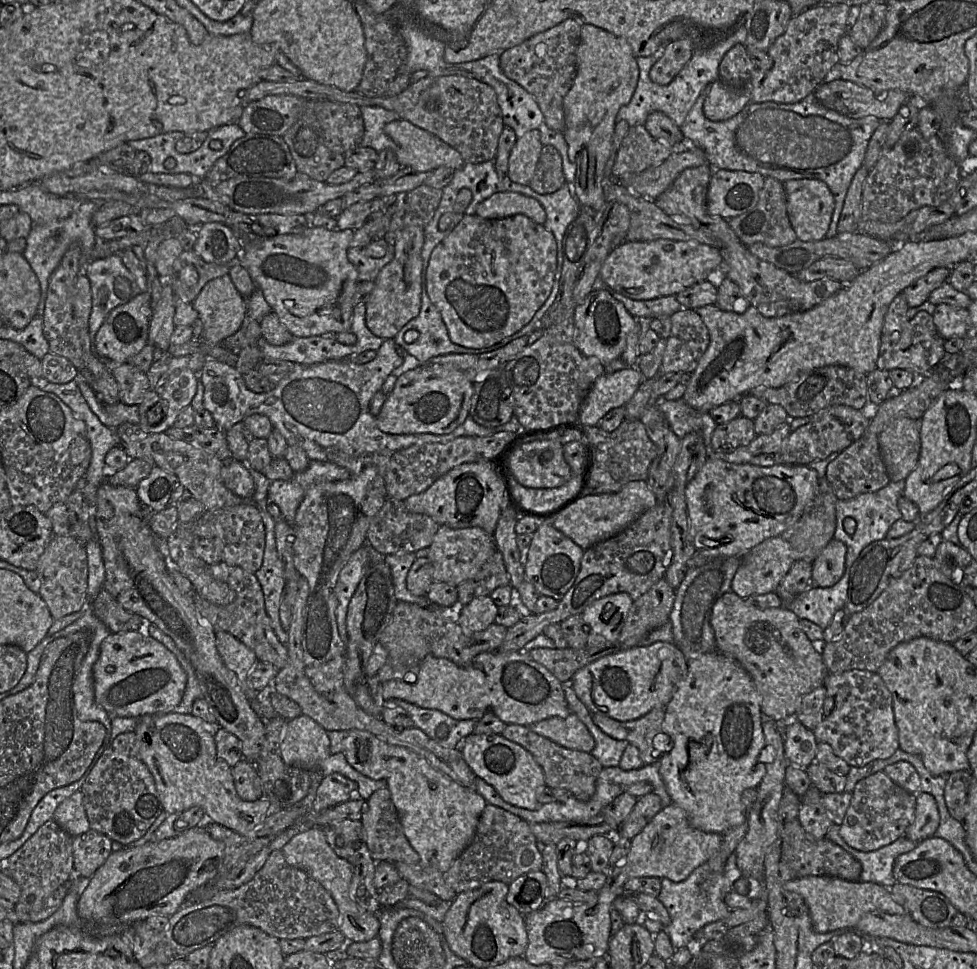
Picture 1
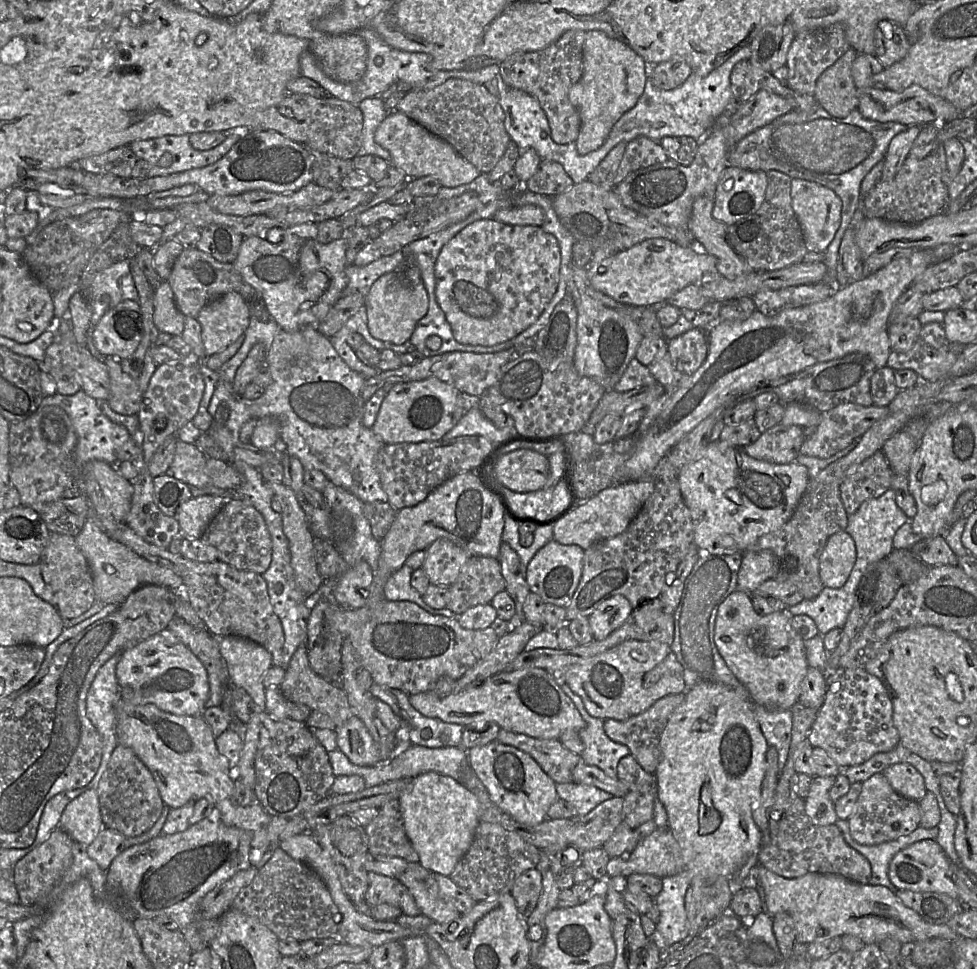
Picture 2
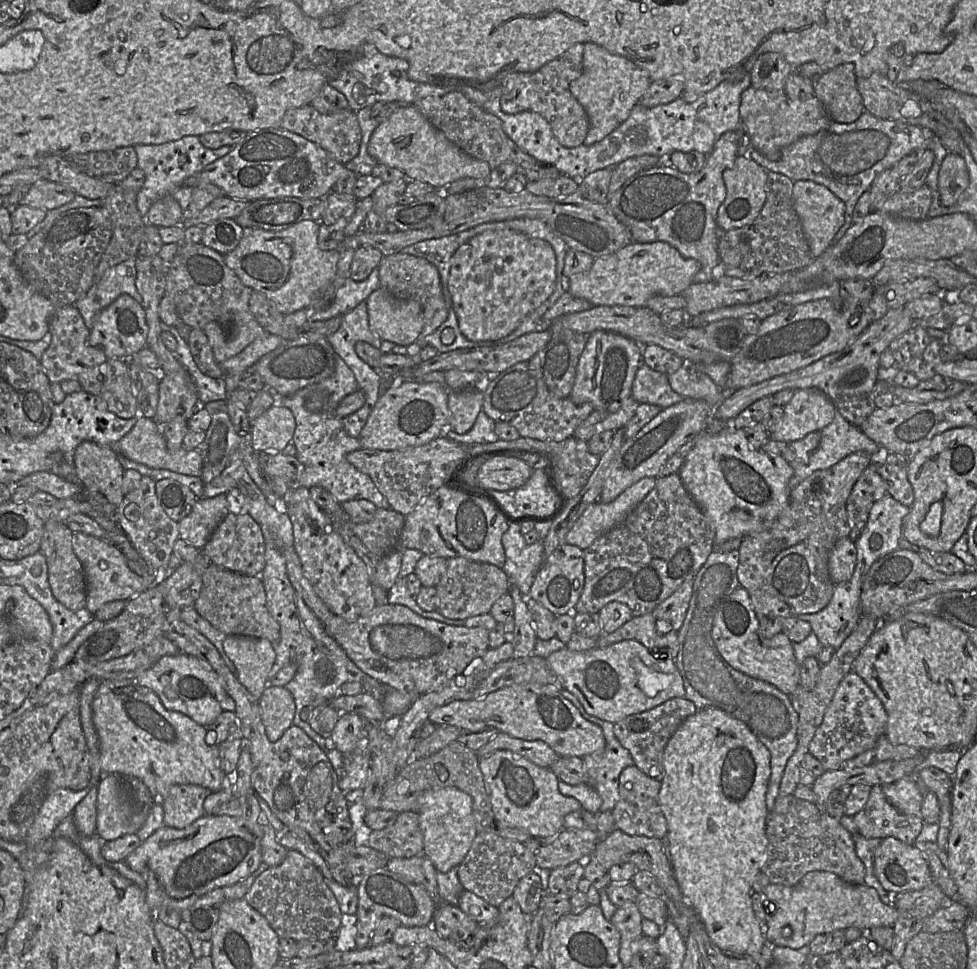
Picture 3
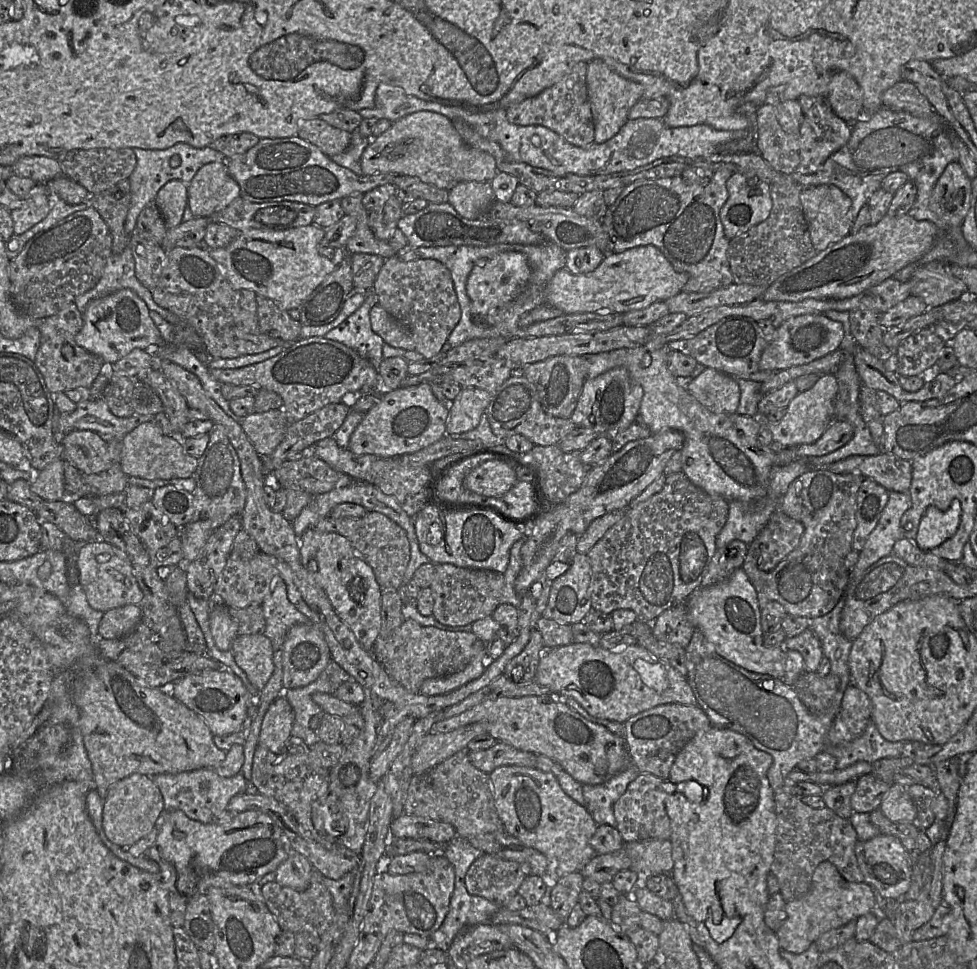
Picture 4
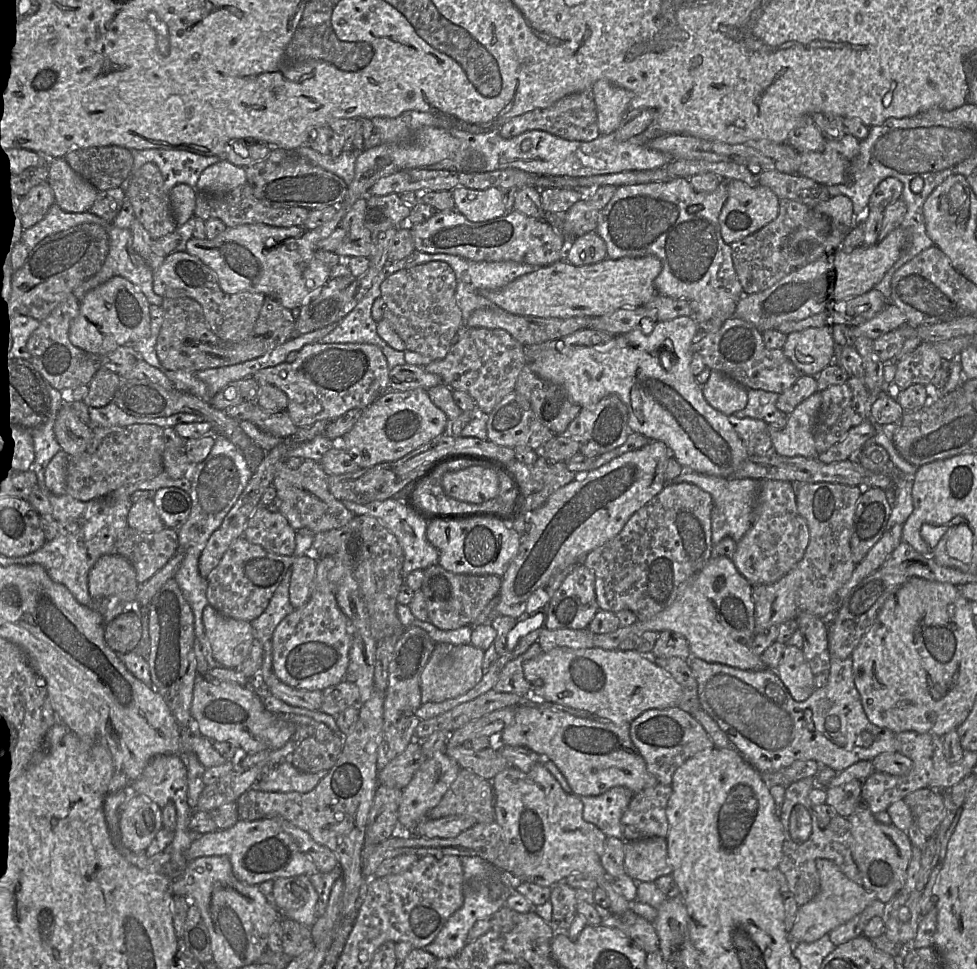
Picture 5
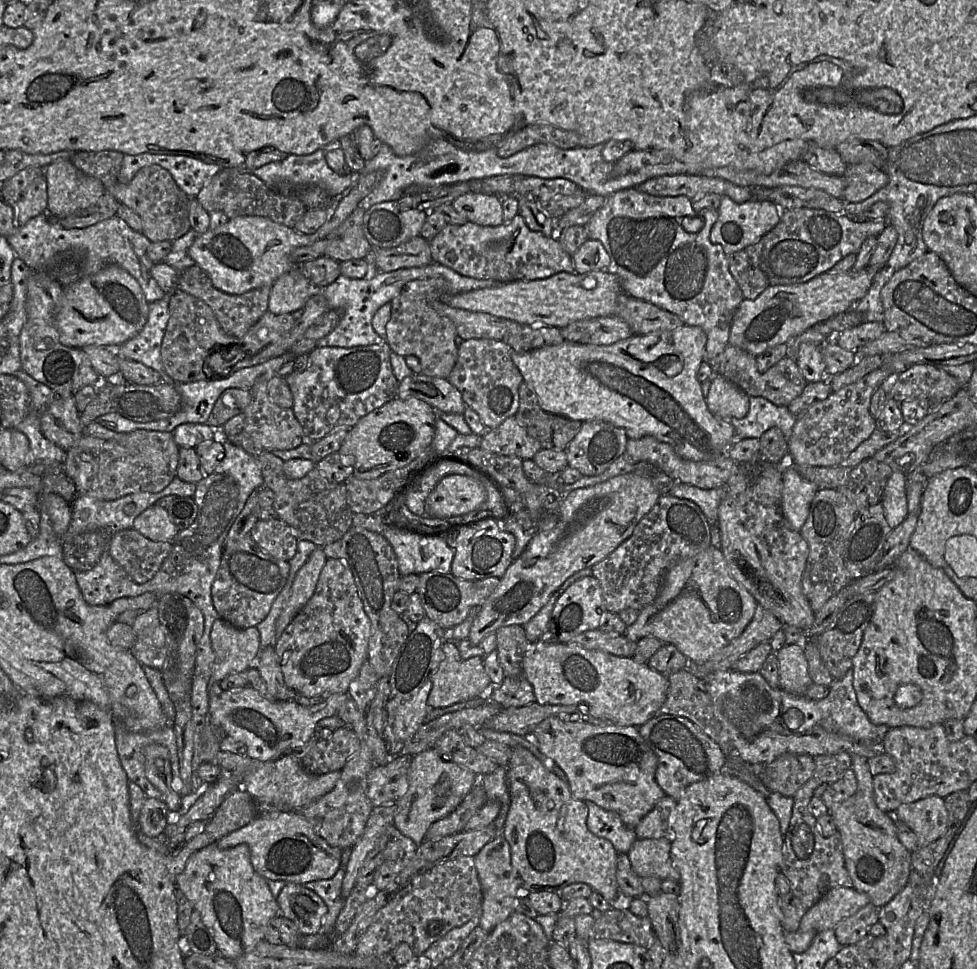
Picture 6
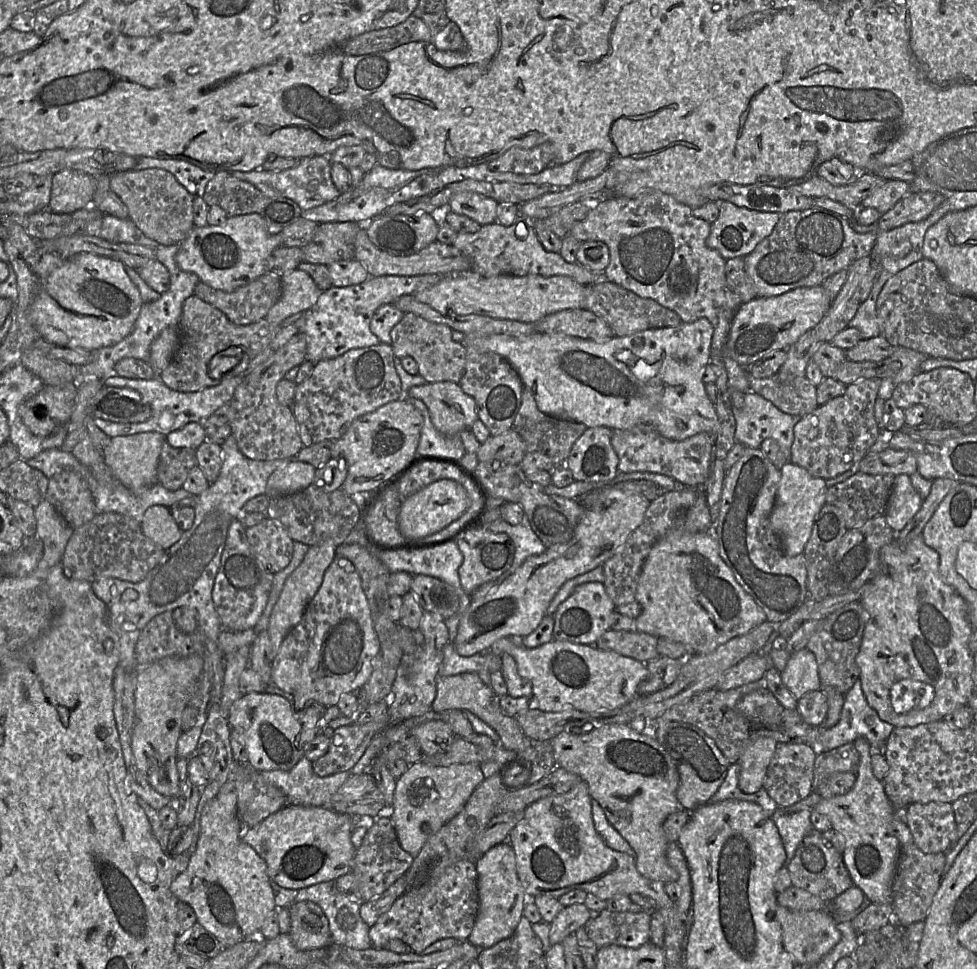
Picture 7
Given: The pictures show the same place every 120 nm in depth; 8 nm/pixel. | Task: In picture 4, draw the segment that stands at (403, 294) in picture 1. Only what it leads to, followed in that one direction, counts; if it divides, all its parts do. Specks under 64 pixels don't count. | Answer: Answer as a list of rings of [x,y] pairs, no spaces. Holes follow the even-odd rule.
[[[379,304],[374,305],[370,310],[370,323],[372,330],[386,344],[404,351],[415,349],[414,340],[408,328]]]

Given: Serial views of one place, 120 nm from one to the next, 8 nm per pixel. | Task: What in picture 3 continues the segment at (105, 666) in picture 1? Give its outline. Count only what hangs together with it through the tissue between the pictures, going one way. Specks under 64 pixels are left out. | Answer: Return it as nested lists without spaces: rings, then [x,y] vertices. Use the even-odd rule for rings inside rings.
[[[182,652],[162,657],[150,669],[139,674],[135,682],[154,692],[167,710],[185,714],[204,727],[214,723],[224,711],[221,702],[228,696],[222,679],[210,666]]]

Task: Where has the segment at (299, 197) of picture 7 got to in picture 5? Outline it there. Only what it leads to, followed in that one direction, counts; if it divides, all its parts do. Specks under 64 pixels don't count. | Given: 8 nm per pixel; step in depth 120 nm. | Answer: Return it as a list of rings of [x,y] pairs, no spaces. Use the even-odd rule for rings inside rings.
[[[304,145],[295,152],[311,164],[339,176],[348,186],[354,180],[356,161],[360,151],[343,150],[338,157],[333,158],[317,152],[309,145]]]

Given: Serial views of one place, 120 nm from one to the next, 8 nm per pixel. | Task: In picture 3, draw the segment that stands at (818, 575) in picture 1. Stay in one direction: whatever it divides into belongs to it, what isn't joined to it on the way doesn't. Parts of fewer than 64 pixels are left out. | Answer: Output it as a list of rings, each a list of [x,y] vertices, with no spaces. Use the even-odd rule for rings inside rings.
[[[848,537],[839,539],[833,546],[828,560],[829,575],[834,584],[848,581],[855,569],[857,550]]]

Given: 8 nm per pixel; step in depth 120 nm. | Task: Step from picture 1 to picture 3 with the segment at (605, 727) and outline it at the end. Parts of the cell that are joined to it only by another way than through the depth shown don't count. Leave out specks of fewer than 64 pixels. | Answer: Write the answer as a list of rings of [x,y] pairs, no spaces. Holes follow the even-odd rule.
[[[672,698],[641,713],[632,714],[614,724],[614,734],[626,748],[636,765],[646,775],[661,780],[663,772],[663,753],[670,738],[678,727],[698,709],[693,702],[684,698]]]

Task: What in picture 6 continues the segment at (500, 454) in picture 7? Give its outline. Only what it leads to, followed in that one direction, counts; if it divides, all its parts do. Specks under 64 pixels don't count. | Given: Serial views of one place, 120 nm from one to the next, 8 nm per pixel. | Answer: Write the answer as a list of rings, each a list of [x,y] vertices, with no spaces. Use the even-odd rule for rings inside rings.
[[[515,416],[508,417],[494,429],[486,429],[480,448],[501,455],[517,456],[522,461],[532,459],[542,449],[540,442],[527,433]]]

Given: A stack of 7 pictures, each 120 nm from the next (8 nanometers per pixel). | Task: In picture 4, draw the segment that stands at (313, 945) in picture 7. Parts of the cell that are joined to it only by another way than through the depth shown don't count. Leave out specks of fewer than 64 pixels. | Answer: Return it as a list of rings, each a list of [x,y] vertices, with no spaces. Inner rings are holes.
[[[290,848],[287,859],[276,869],[275,881],[296,891],[305,891],[311,882],[313,866],[298,851]]]

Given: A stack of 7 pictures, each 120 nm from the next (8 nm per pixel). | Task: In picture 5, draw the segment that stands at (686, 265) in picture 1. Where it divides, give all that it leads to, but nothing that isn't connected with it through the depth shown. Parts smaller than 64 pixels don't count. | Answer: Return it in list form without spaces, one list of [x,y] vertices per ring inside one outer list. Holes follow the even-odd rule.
[[[655,256],[623,257],[605,260],[585,266],[574,266],[561,260],[546,267],[521,276],[499,289],[485,292],[484,297],[503,310],[524,317],[559,318],[597,317],[612,313],[625,307],[644,306],[657,294],[654,280],[662,271],[662,263]]]

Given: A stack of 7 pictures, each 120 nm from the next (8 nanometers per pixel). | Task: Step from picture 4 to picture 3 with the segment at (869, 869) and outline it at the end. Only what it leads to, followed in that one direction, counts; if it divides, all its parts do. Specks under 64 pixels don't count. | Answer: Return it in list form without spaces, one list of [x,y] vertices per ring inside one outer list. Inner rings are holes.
[[[894,837],[882,839],[876,848],[874,873],[885,890],[897,894],[921,890],[934,882],[921,849]]]

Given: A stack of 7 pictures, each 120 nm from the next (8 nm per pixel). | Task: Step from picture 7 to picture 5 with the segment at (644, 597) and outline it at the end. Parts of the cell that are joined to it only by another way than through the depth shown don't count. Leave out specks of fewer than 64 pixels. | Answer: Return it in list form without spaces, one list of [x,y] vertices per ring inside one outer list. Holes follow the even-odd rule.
[[[713,557],[684,586],[674,602],[665,610],[648,620],[636,620],[628,626],[621,626],[614,632],[593,634],[595,647],[606,650],[620,650],[619,644],[628,637],[646,631],[660,633],[664,630],[683,635],[691,653],[710,663],[720,663],[747,671],[767,669],[760,656],[752,650],[754,632],[754,602],[752,586],[739,573],[732,558]]]

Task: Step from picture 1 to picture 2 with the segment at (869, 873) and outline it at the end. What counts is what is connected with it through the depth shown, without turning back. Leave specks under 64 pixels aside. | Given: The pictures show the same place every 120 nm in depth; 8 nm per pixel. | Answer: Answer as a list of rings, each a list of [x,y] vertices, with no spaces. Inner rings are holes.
[[[837,819],[835,825],[841,830],[847,844],[863,855],[870,863],[871,877],[870,885],[881,885],[895,893],[897,888],[891,883],[888,876],[888,867],[892,858],[899,851],[921,840],[935,840],[938,835],[938,828],[926,829],[918,827],[908,835],[901,836],[895,840],[883,842],[877,845],[862,845],[856,842],[850,834],[848,819]]]

